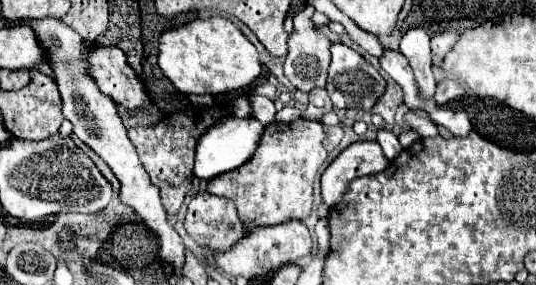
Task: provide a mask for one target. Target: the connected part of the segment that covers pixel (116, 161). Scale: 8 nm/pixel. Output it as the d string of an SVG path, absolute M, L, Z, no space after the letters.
M38 19L38 21L28 21L24 23L36 31L36 37L40 39L40 47L44 47L48 55L48 67L54 73L54 81L58 85L58 91L62 95L62 113L64 119L72 123L72 131L78 139L82 139L96 155L100 155L116 179L120 181L120 201L132 211L154 231L154 235L160 239L160 249L158 255L168 261L174 269L184 267L184 243L176 229L166 221L166 209L162 207L158 187L148 179L148 173L144 165L140 163L140 157L136 153L136 147L130 143L126 135L126 127L122 125L122 119L118 115L116 105L108 95L96 87L96 79L88 75L88 67L84 67L84 45L86 41L64 21L60 19Z

